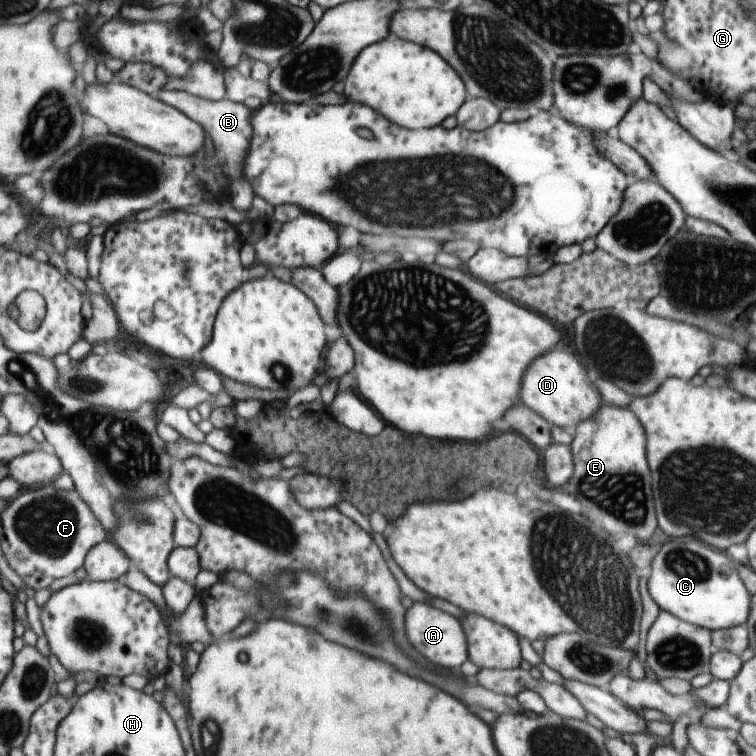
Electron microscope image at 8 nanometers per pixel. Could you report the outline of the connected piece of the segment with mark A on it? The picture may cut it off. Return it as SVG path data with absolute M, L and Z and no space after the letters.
M412 602L404 610L405 638L415 648L417 654L427 658L431 665L441 666L448 670L458 670L459 666L468 659L468 636L464 627L453 616L431 605Z

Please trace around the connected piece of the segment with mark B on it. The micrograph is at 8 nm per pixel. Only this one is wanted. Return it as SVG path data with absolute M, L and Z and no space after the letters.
M177 90L159 91L156 96L171 108L182 112L187 118L197 121L212 138L215 162L221 167L221 176L223 175L240 175L243 159L249 148L251 139L251 126L249 125L249 116L251 110L243 103L233 102L224 97L221 100L205 100L187 92L177 92Z

